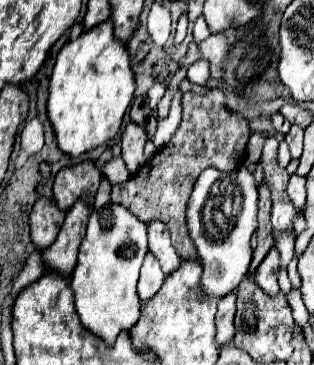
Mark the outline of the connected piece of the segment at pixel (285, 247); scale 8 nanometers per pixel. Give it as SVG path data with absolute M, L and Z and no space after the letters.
M275 234L277 248L281 254L281 264L287 266L293 260L293 246L295 246L295 234Z

